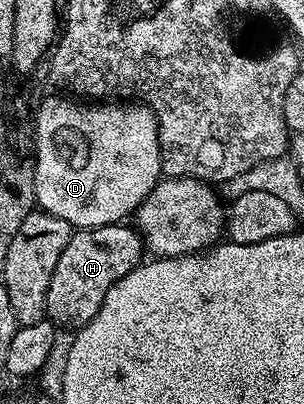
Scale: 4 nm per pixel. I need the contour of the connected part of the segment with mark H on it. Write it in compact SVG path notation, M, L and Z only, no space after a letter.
M130 224L91 226L75 229L71 233L68 244L64 244L64 252L60 252L60 260L56 260L52 284L48 284L46 318L55 327L62 329L63 326L69 332L77 332L88 325L92 316L100 312L100 304L104 304L108 288L112 288L116 280L128 276L128 272L143 261L142 236L133 225L126 225Z

